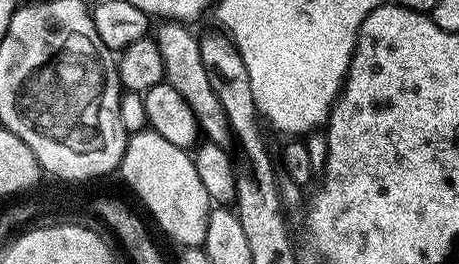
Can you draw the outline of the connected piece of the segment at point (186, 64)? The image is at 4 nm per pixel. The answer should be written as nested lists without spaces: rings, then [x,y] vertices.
[[[163,20],[156,29],[156,40],[160,47],[160,59],[164,59],[165,81],[184,98],[184,103],[192,107],[192,115],[196,115],[201,136],[205,140],[216,143],[220,147],[230,149],[234,145],[232,127],[228,123],[228,115],[224,115],[224,107],[220,107],[220,99],[216,99],[216,91],[212,91],[208,80],[208,71],[204,71],[204,59],[200,59],[198,37],[189,24],[181,21]]]

